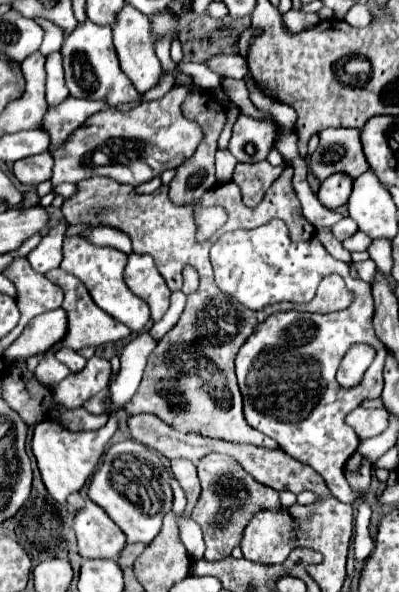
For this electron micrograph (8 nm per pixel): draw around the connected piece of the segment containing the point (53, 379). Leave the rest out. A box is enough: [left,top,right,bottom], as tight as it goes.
[34,353,70,387]

